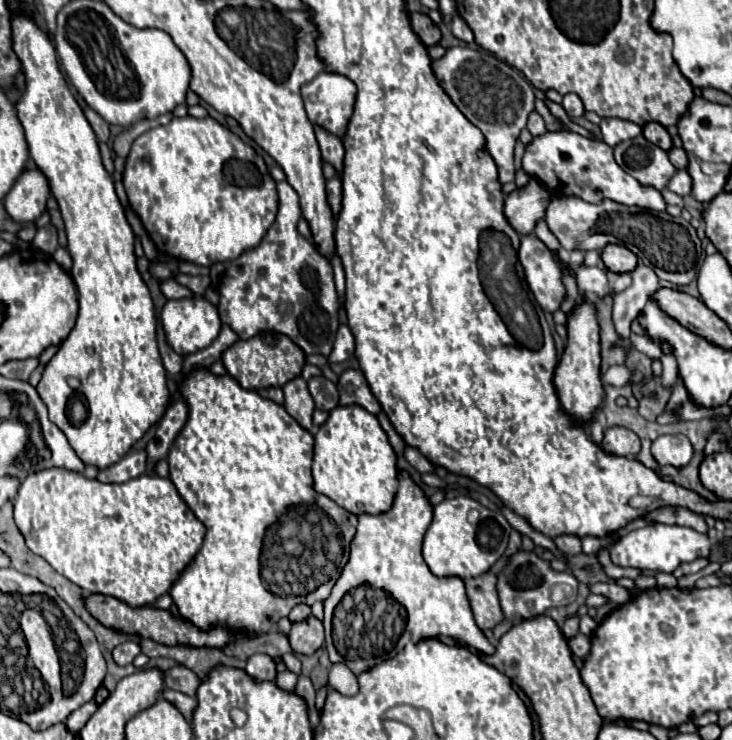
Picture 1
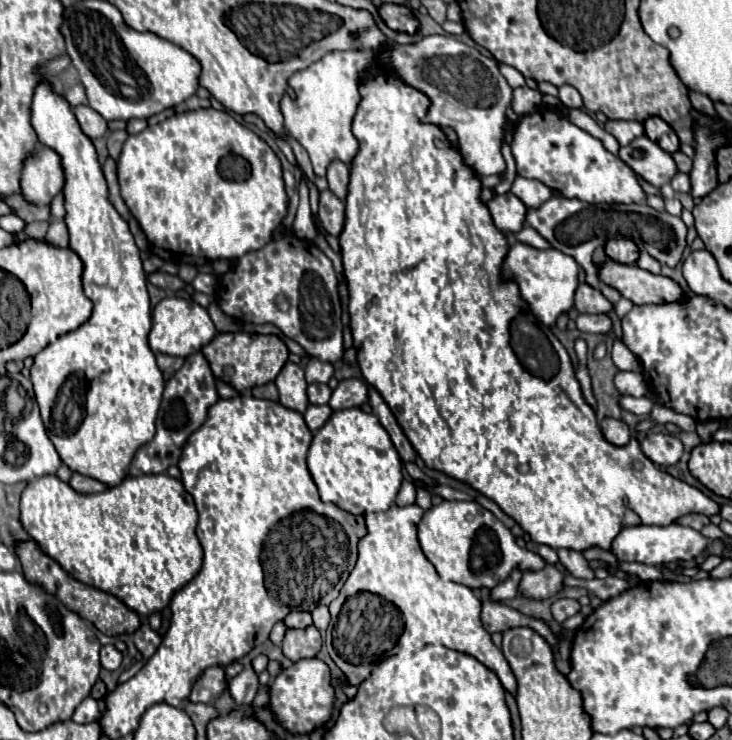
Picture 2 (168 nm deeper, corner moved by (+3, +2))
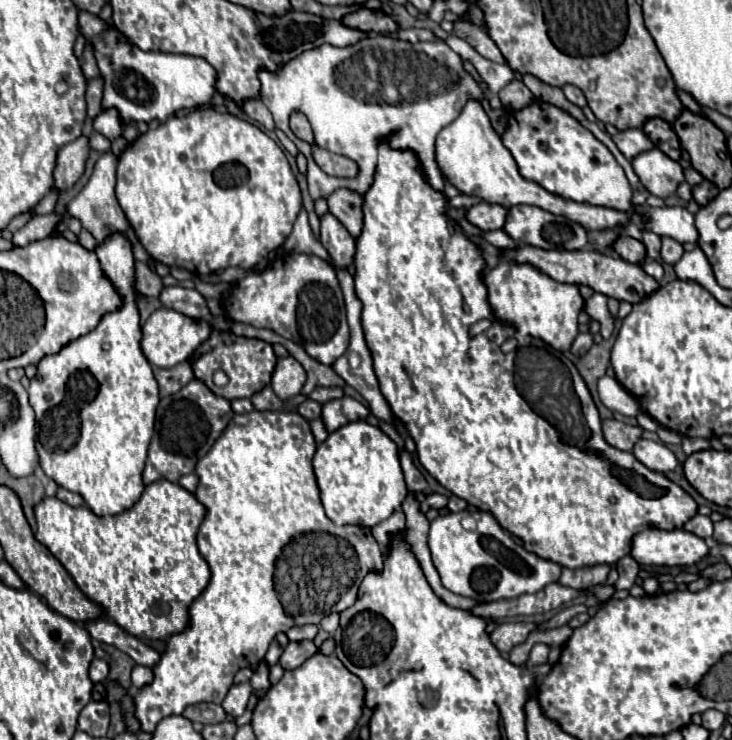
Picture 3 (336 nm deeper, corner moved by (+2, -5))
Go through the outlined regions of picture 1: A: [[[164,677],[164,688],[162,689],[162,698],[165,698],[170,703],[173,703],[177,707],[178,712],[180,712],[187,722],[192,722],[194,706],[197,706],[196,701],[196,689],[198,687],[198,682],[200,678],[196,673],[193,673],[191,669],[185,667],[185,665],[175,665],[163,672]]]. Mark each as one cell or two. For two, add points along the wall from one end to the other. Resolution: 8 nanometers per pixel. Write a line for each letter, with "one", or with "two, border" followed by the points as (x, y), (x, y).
A: two, border (165, 687), (184, 692), (195, 698)

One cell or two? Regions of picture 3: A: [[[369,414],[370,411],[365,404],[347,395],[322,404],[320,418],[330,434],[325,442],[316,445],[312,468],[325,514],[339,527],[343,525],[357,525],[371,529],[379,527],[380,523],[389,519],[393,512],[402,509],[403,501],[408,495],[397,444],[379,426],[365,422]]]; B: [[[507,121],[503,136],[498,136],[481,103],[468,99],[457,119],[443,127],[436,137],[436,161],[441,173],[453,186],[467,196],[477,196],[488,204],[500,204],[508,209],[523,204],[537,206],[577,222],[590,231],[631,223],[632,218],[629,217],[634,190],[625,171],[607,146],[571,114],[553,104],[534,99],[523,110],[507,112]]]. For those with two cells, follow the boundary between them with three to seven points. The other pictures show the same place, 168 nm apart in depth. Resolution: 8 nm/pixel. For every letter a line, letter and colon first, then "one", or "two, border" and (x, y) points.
A: two, border (364, 420), (355, 419), (349, 421), (330, 433)
B: two, border (502, 137), (502, 144), (526, 179), (566, 199), (611, 207), (629, 214)

